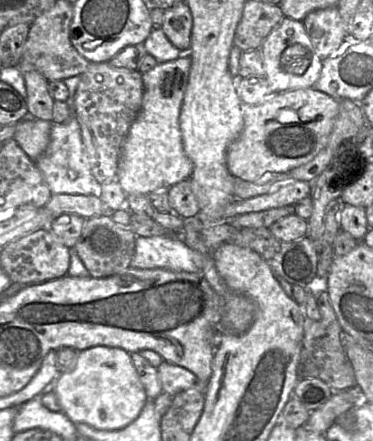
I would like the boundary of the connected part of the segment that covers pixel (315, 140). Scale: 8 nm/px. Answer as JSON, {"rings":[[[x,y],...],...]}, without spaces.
{"rings":[[[314,87],[275,93],[258,105],[243,105],[242,132],[227,150],[229,172],[244,181],[266,183],[278,174],[309,162],[326,146],[337,113],[338,100]]]}

